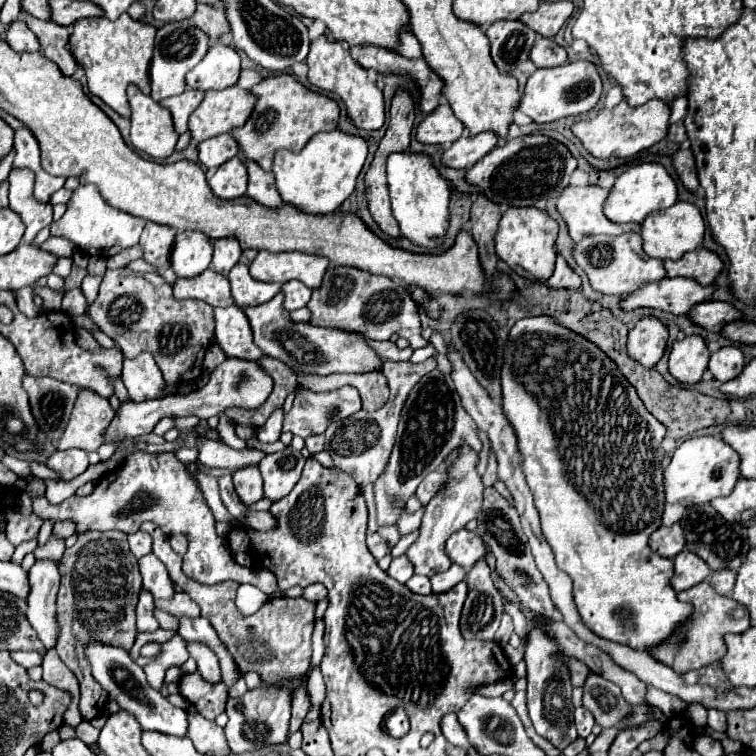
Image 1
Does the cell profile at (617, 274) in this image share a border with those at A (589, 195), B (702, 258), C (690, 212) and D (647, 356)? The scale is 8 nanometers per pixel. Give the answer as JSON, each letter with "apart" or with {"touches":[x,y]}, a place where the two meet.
{"A":{"touches":[607,234]},"B":{"touches":[664,267]},"C":{"touches":[644,250]},"D":"apart"}

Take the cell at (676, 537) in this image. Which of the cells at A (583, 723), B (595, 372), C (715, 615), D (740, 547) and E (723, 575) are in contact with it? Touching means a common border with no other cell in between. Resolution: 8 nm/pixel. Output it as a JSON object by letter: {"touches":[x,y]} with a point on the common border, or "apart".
{"A":"apart","B":{"touches":[654,550]},"C":"apart","D":{"touches":[683,534]},"E":"apart"}

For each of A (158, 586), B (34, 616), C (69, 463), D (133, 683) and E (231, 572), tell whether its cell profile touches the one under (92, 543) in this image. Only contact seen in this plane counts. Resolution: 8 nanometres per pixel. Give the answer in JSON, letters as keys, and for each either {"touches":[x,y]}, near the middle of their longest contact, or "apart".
{"A":{"touches":[140,573]},"B":{"touches":[55,604]},"C":"apart","D":{"touches":[91,671]},"E":{"touches":[103,531]}}

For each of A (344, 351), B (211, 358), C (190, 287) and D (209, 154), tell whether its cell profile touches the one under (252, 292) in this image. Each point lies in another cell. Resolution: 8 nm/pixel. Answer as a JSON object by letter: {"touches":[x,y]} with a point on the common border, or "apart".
{"A":{"touches":[263,303]},"B":"apart","C":{"touches":[230,289]},"D":"apart"}

